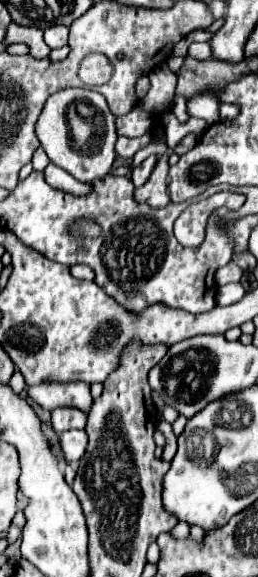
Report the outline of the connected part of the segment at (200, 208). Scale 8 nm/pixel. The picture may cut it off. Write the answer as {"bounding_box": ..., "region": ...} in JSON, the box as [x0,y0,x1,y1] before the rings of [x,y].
{"bounding_box":[174,195,230,247],"region":[[[216,195],[216,197],[202,199],[200,203],[192,203],[188,209],[184,209],[174,223],[174,235],[178,243],[186,247],[198,247],[205,238],[207,223],[204,221],[210,217],[214,209],[222,205],[230,207],[230,199],[218,199]]]}

